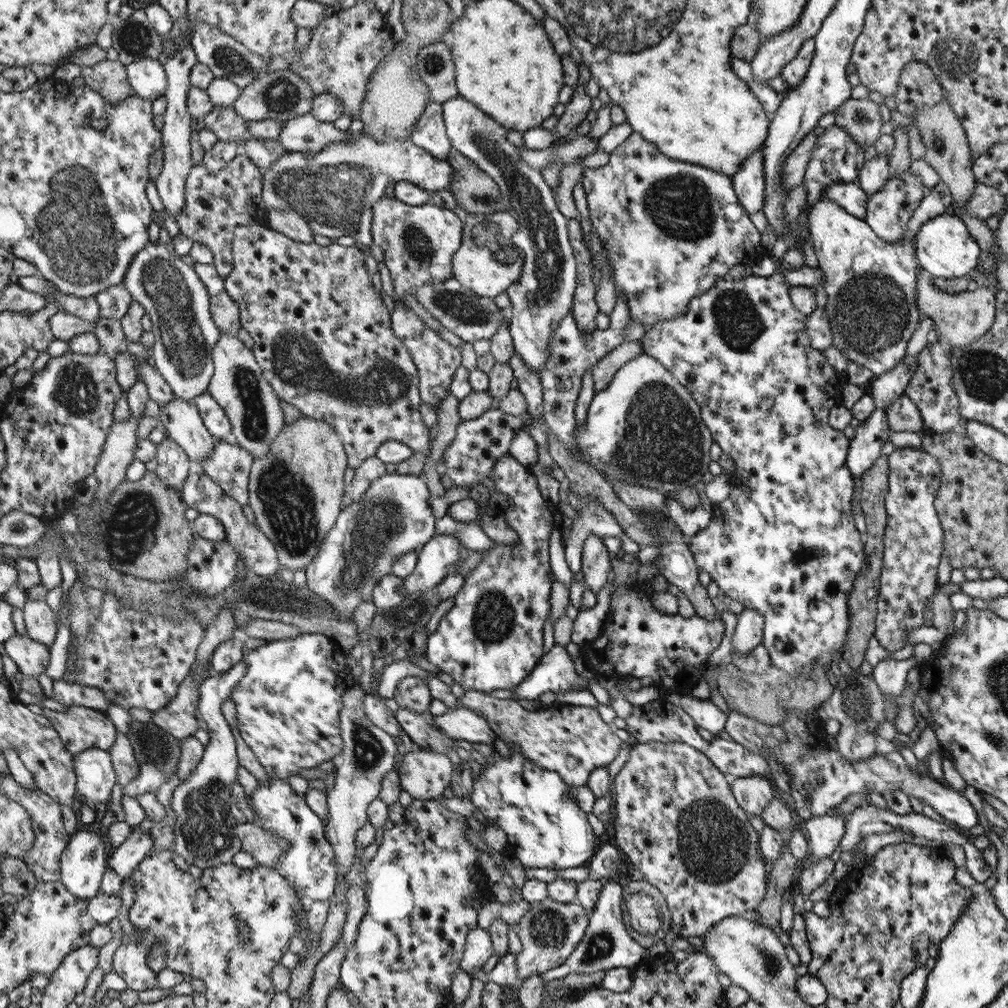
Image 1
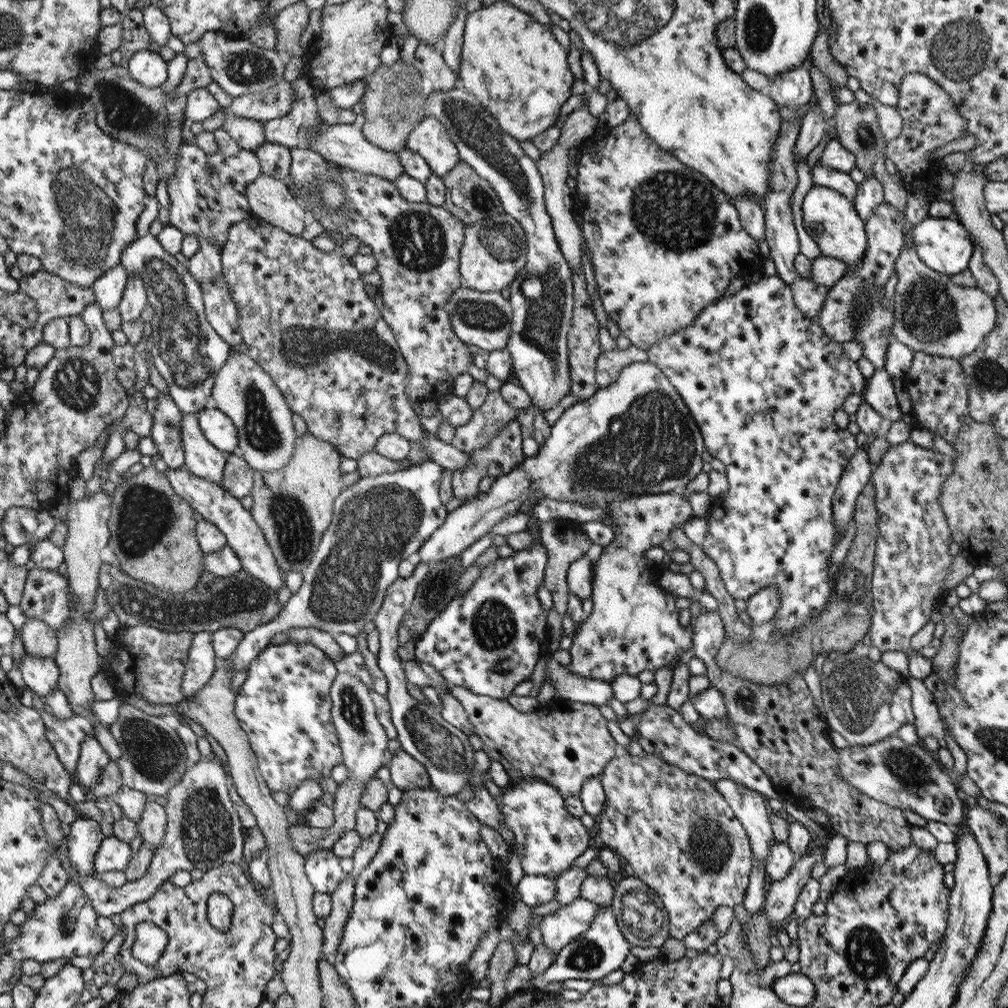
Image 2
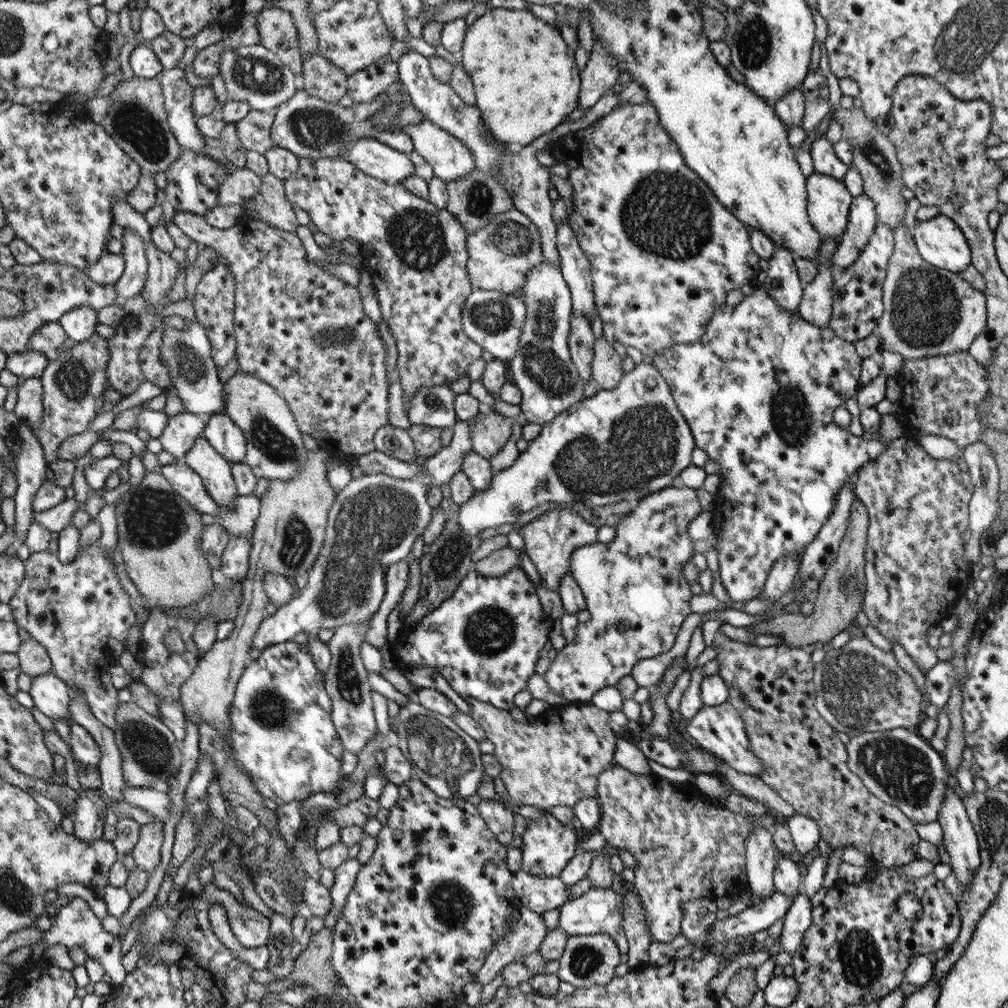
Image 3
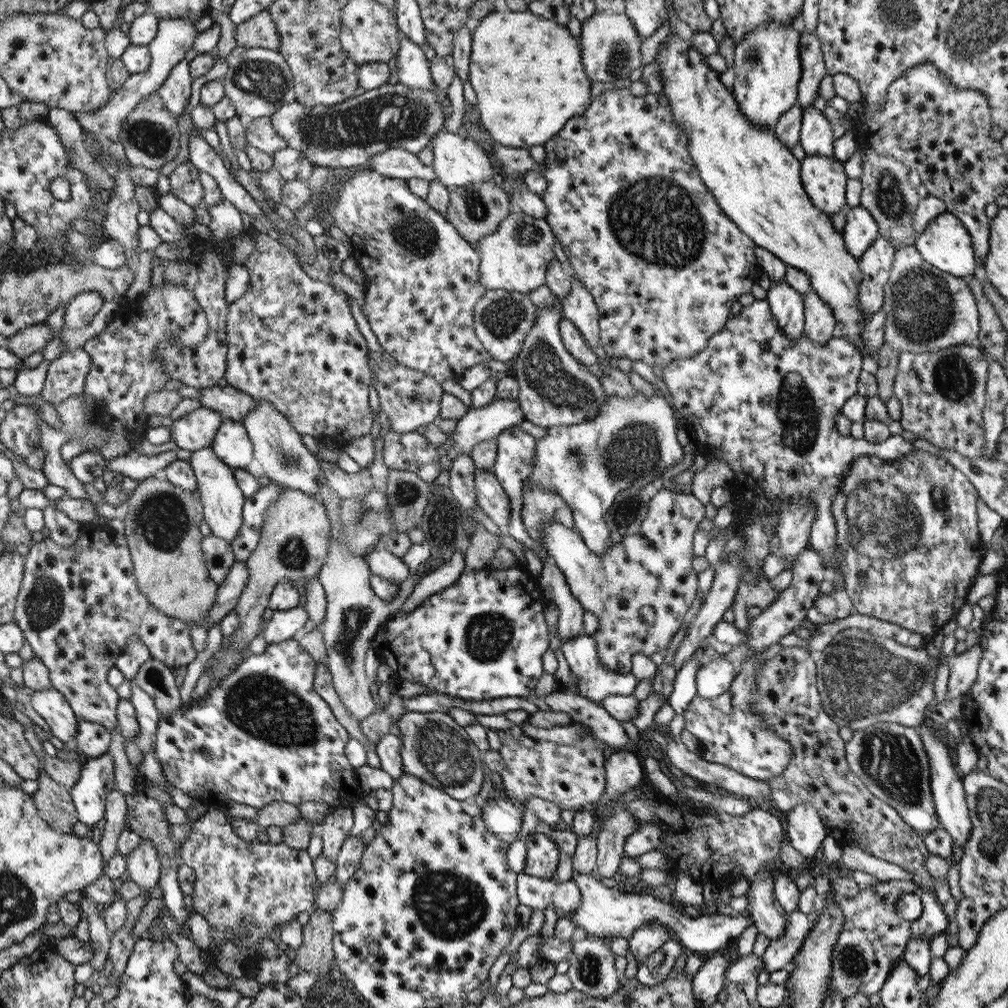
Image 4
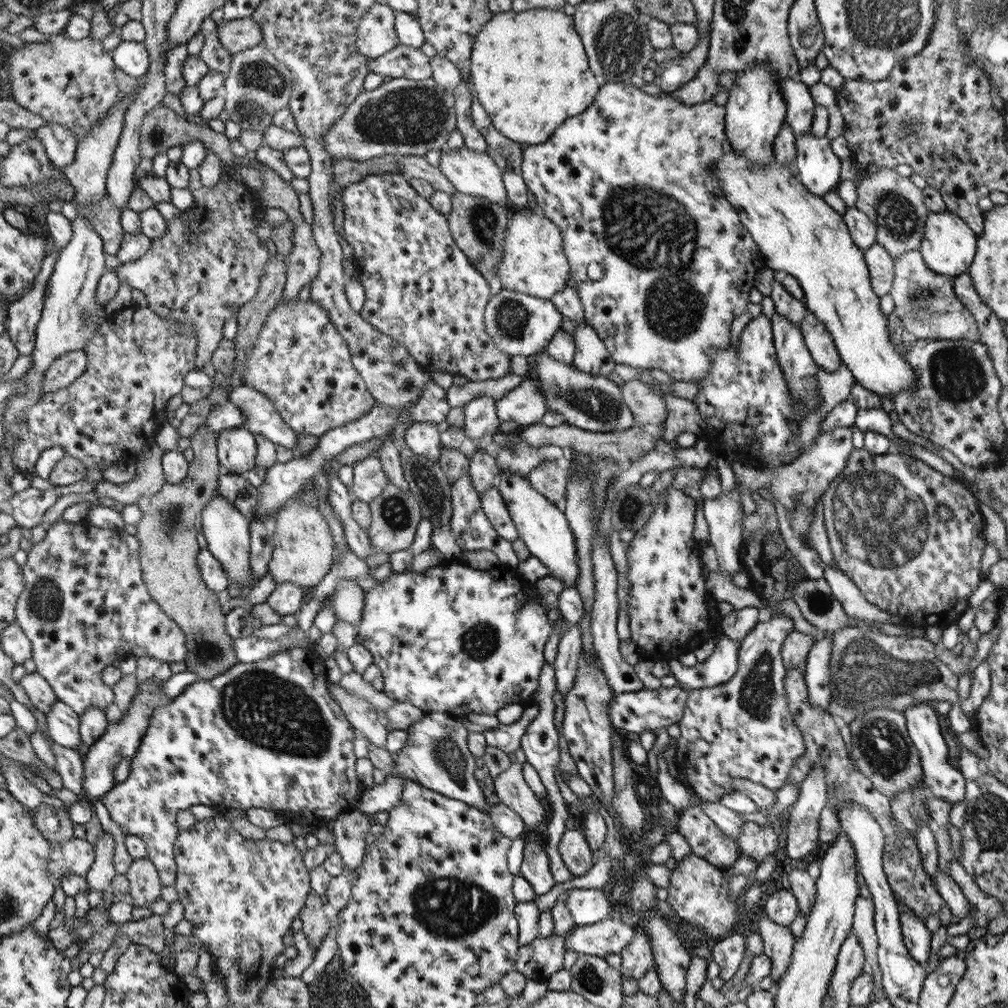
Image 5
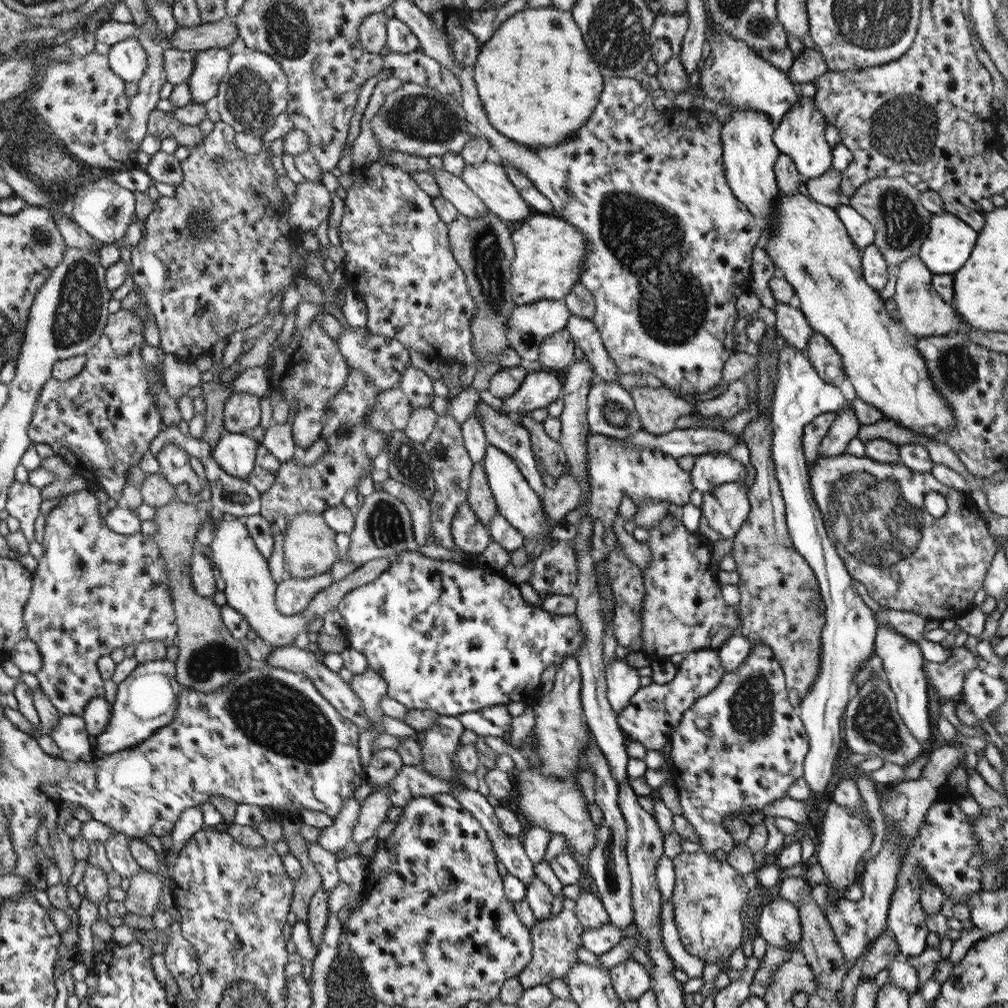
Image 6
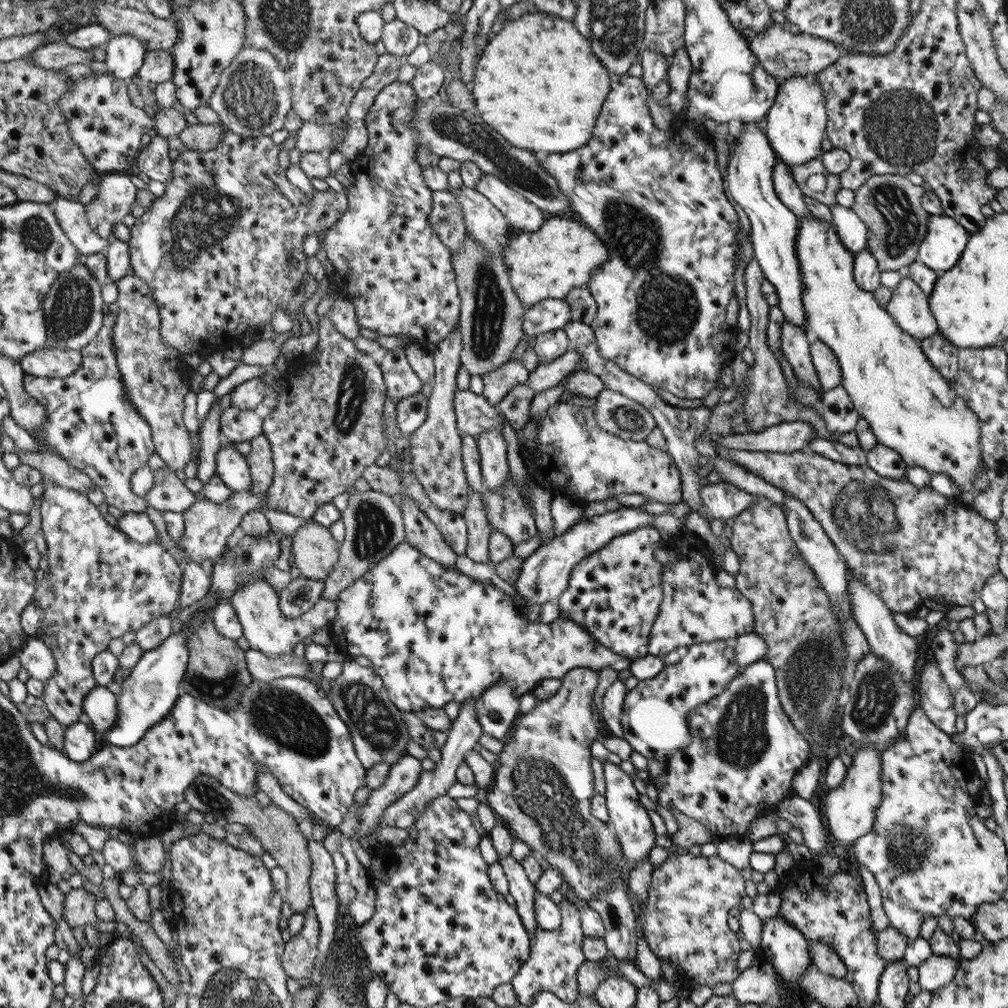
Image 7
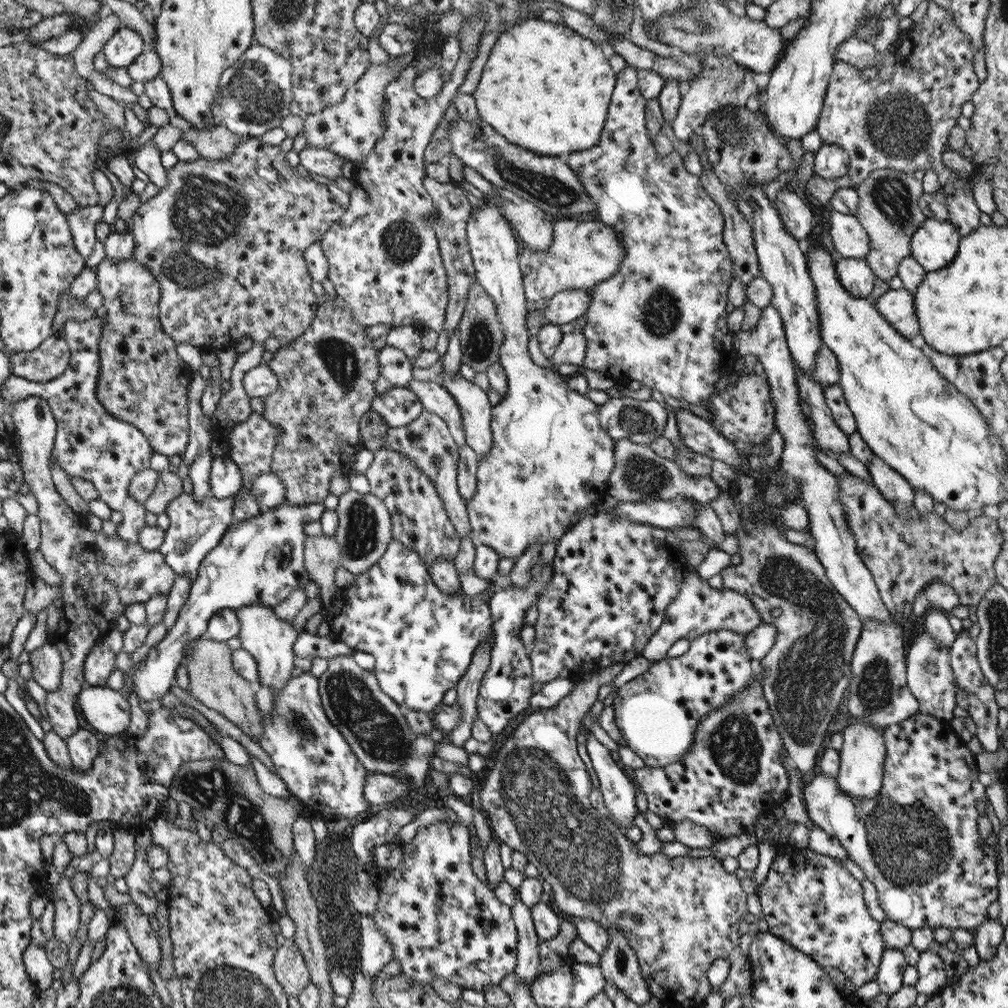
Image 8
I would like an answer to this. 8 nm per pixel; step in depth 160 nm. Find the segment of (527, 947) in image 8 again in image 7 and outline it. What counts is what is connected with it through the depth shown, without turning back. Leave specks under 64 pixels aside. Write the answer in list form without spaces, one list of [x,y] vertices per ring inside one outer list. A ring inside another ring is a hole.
[[[506,854],[506,857],[499,863],[508,880],[509,893],[515,898],[515,909],[518,916],[520,916],[524,929],[528,932],[528,937],[532,940],[536,929],[538,929],[534,906],[535,894],[537,893],[536,886],[526,875],[522,862],[514,860],[512,854]]]

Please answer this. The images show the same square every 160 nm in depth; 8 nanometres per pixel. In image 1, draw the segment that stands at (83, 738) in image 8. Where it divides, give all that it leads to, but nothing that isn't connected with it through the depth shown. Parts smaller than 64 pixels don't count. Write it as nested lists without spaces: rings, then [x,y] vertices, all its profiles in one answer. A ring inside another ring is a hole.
[[[15,635],[4,642],[7,655],[17,664],[18,672],[25,677],[45,674],[50,664],[49,647],[32,640],[26,635]]]

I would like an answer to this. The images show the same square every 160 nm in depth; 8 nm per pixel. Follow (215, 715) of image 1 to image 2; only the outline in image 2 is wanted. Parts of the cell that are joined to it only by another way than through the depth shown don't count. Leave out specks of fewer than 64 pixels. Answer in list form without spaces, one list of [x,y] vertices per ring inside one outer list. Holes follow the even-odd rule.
[[[429,459],[392,474],[360,477],[356,483],[347,486],[339,495],[339,499],[335,500],[331,526],[323,535],[311,564],[301,572],[303,583],[300,589],[271,621],[245,633],[231,657],[233,674],[250,666],[250,663],[271,645],[270,640],[276,634],[284,634],[291,628],[316,628],[333,635],[342,633],[356,637],[363,630],[374,626],[375,616],[383,606],[388,588],[400,577],[399,564],[410,554],[419,552],[424,542],[430,539],[438,530],[438,526],[442,526],[442,522],[445,521],[446,510],[438,498],[438,488],[443,474],[443,466]],[[215,754],[211,758],[200,760],[188,766],[184,776],[168,791],[162,800],[167,813],[167,828],[162,845],[155,849],[148,873],[136,882],[127,882],[120,888],[112,888],[96,876],[76,874],[76,868],[68,862],[68,840],[55,851],[62,867],[67,870],[70,879],[78,883],[91,900],[98,916],[109,917],[121,914],[133,904],[148,900],[166,879],[178,870],[206,871],[225,863],[242,864],[244,840],[243,826],[238,812],[234,810],[231,800],[232,789],[226,787],[226,771]]]

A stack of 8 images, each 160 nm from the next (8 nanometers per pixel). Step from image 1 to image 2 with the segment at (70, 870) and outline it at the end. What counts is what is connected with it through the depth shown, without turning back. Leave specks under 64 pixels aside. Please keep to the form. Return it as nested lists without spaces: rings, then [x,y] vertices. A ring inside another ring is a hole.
[[[80,819],[68,826],[68,862],[76,868],[76,874],[96,876],[94,860],[100,846],[107,838],[98,822]]]

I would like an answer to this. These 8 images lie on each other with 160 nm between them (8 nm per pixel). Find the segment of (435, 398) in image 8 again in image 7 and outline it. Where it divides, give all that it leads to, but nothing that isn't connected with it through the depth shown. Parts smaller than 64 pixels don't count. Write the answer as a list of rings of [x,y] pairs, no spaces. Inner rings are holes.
[[[456,390],[454,392],[454,412],[456,424],[461,436],[476,435],[496,429],[502,435],[502,418],[496,415],[494,405],[483,396],[477,396],[470,390]]]

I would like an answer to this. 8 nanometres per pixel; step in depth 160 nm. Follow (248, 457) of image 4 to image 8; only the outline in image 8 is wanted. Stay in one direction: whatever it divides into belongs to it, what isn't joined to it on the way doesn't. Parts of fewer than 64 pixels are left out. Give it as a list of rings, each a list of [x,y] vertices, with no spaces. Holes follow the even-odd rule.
[[[227,456],[214,457],[209,481],[210,495],[218,500],[235,496],[243,487],[243,476],[239,466]]]

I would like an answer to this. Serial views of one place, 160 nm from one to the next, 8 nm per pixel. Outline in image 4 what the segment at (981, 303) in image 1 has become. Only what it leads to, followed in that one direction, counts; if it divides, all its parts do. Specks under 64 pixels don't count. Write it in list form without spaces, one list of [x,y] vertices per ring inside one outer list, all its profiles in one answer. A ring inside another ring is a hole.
[[[914,245],[900,246],[896,249],[891,266],[889,281],[885,286],[884,295],[884,343],[892,344],[892,348],[912,354],[936,352],[958,345],[973,345],[980,334],[980,315],[968,281],[963,277],[952,276],[939,268],[928,264]]]

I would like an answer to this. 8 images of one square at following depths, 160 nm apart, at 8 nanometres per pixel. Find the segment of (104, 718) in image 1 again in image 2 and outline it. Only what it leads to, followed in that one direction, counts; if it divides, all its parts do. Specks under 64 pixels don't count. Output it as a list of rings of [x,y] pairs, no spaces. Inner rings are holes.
[[[47,711],[43,712],[43,717],[46,721],[47,736],[58,753],[59,759],[64,761],[68,772],[75,772],[83,738],[95,738],[93,733],[95,728],[91,720],[77,714],[68,719],[58,719]]]

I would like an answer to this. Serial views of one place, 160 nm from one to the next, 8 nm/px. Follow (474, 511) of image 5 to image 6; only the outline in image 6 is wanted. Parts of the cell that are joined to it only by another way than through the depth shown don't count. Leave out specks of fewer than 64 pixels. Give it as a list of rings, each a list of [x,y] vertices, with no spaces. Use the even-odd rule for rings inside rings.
[[[463,502],[453,516],[451,533],[456,548],[470,554],[480,554],[492,540],[488,528],[483,527],[467,502]]]

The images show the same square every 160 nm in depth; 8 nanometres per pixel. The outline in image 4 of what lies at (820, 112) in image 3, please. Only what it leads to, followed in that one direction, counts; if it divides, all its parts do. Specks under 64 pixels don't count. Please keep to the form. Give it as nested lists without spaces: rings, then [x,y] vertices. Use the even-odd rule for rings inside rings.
[[[804,28],[799,32],[801,77],[797,86],[796,104],[802,108],[813,107],[820,81],[828,73],[821,46],[817,31],[809,32]]]

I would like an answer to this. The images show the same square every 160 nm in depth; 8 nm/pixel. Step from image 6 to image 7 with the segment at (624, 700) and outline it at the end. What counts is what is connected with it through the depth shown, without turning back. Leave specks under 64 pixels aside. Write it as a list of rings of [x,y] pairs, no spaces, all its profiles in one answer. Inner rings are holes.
[[[617,679],[607,689],[602,702],[603,723],[610,732],[610,736],[616,736],[616,738],[623,738],[624,736],[621,716],[626,695],[627,692],[624,681]]]

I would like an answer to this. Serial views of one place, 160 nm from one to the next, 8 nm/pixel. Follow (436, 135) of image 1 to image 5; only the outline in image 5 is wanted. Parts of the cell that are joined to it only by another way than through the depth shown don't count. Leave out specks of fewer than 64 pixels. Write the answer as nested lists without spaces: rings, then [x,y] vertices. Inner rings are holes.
[[[465,146],[450,151],[445,147],[441,152],[441,161],[438,167],[443,172],[443,175],[455,186],[458,193],[481,196],[500,206],[504,206],[507,203],[510,204],[509,194],[503,180],[502,169],[488,152],[470,151]]]

